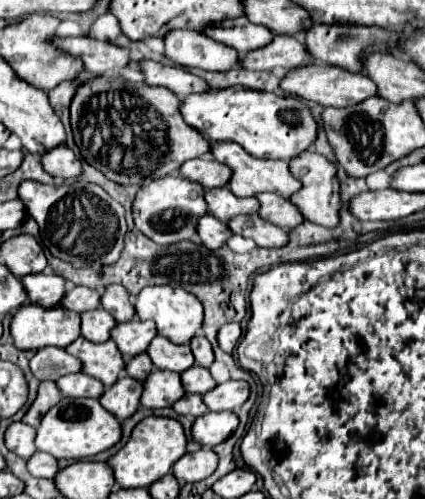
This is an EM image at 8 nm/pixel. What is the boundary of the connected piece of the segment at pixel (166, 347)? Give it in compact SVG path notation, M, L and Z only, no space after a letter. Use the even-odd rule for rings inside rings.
M157 335L151 341L147 355L151 357L155 369L165 369L165 371L183 373L185 369L189 369L195 363L189 345L173 345L169 343L169 339L161 335Z

